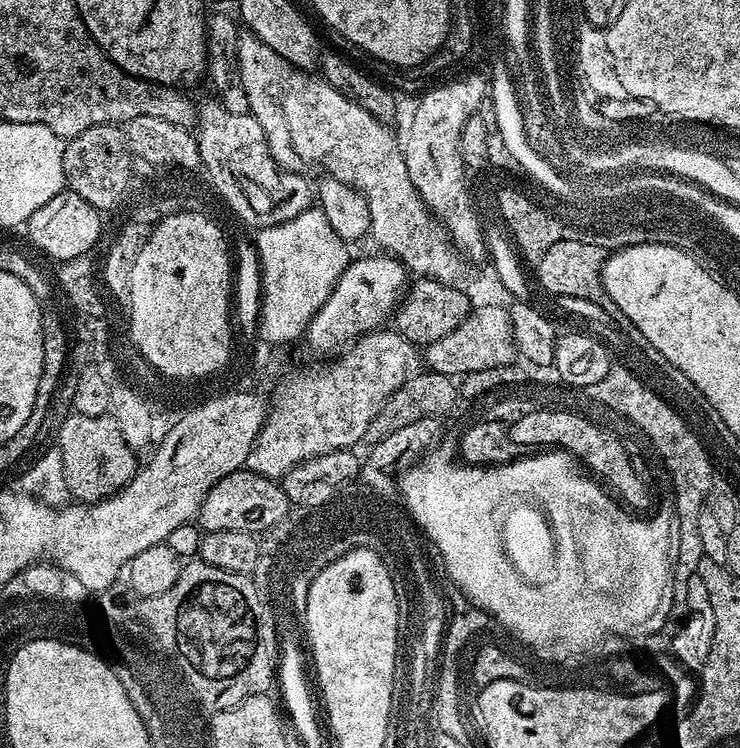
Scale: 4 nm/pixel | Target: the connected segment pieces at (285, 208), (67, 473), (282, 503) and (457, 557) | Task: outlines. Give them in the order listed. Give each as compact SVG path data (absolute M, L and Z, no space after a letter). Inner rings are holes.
M215 99L208 100L204 105L199 105L198 108L198 123L200 122L200 132L198 131L198 141L200 146L200 163L202 165L203 171L208 172L208 176L212 179L212 184L216 187L216 192L221 196L222 199L228 203L228 208L233 212L234 215L237 216L238 219L241 220L244 224L249 224L252 227L252 230L259 230L262 228L269 228L270 226L278 226L282 222L290 222L290 218L298 218L298 214L302 214L307 208L313 207L314 204L314 188L307 184L306 181L300 177L301 173L299 171L288 172L283 168L276 159L270 154L270 150L268 149L268 143L264 141L264 131L262 130L262 126L253 116L250 114L230 114L230 110L226 110L222 107L219 102Z
M73 411L60 424L60 457L64 471L64 488L76 502L105 500L132 481L138 471L137 453L128 445L123 432L111 415L87 417Z
M241 470L226 474L226 478L222 478L222 482L215 484L206 494L206 498L202 498L198 524L204 532L263 528L265 524L282 521L288 515L289 509L288 495L273 477Z
M556 450L549 453L549 456L537 454L528 457L527 460L516 460L512 464L503 466L461 466L455 459L454 461L425 459L423 462L411 465L398 480L398 492L404 495L404 500L412 511L411 519L416 524L420 523L424 536L434 542L439 559L448 571L447 579L456 584L465 598L475 607L487 612L489 617L494 618L495 622L497 620L502 627L509 628L522 643L529 644L529 649L533 653L544 652L544 661L548 652L560 652L560 648L568 648L568 652L572 652L572 648L584 648L584 644L592 644L592 640L596 640L600 632L620 632L620 628L628 628L628 624L636 624L636 620L644 620L648 612L661 611L660 603L664 598L666 600L666 593L670 588L670 533L674 528L672 520L667 524L664 524L664 520L656 520L656 524L651 524L648 519L635 520L634 517L627 516L632 514L625 511L595 479L587 480L572 469L573 461L567 455ZM500 532L508 536L508 556L516 560L516 568L520 568L524 576L532 576L528 584L524 584L520 576L500 576Z

